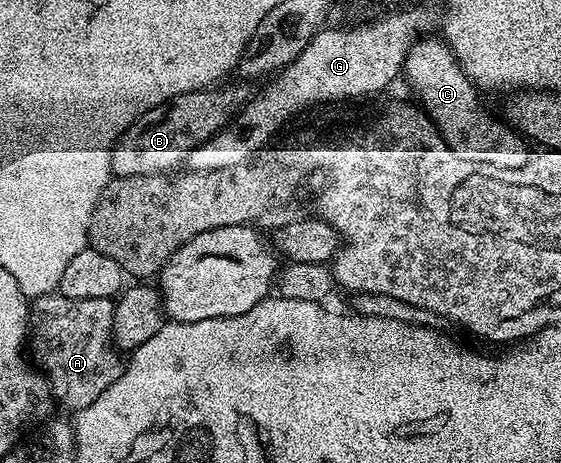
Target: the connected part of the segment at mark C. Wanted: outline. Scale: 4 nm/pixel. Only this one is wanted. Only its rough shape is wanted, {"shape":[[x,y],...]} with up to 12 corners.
{"shape":[[443,40],[413,45],[402,73],[460,159],[504,170],[525,140],[481,111]]}

